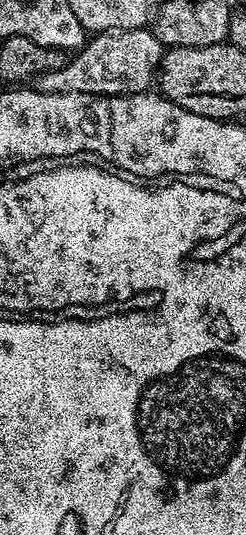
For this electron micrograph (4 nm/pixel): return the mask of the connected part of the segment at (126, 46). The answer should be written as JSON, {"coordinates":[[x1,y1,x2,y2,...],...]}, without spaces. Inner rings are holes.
{"coordinates":[[154,30,105,31,88,38,63,66,38,76,33,87,41,93,62,95,71,91,86,95,137,95,146,92,150,88,147,86,156,82,164,54,163,43]]}

